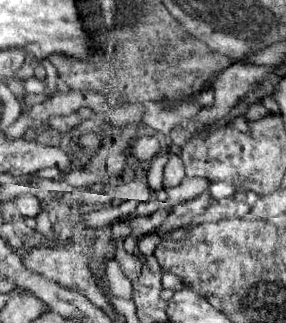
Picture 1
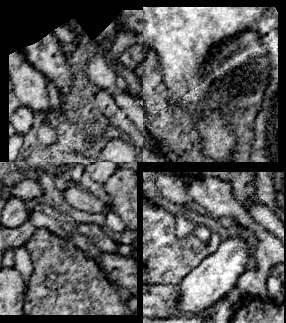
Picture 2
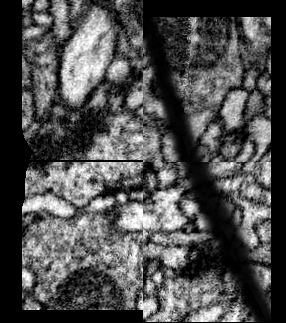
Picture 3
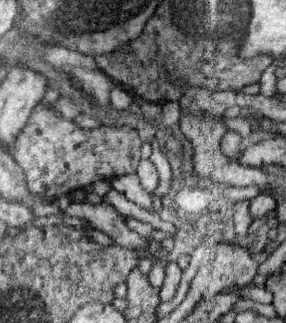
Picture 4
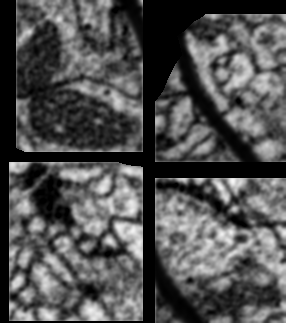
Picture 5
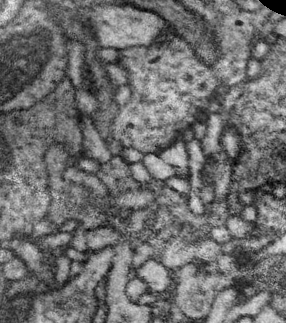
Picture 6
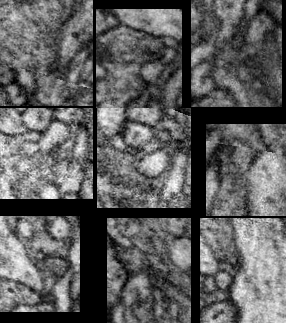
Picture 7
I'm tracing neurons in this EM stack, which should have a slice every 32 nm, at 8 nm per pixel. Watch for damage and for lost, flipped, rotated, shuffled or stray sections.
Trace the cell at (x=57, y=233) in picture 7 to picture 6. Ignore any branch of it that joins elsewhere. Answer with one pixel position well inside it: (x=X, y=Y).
(x=134, y=289)

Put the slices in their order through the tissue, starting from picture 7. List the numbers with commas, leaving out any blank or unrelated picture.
7, 2, 1, 4, 6, 5, 3

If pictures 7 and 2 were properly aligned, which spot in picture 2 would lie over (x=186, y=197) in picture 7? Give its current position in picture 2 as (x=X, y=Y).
(x=132, y=108)

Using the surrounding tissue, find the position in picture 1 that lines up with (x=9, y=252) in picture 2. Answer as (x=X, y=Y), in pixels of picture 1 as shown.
(x=160, y=289)

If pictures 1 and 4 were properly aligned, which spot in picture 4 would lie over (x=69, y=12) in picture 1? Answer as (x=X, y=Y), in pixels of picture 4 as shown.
(x=251, y=21)

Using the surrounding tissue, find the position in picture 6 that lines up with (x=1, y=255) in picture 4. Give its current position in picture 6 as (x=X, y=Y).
(x=280, y=67)

